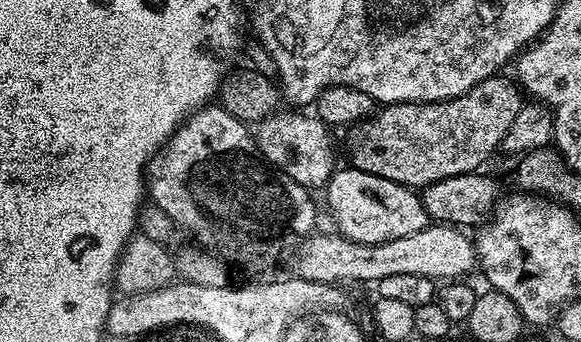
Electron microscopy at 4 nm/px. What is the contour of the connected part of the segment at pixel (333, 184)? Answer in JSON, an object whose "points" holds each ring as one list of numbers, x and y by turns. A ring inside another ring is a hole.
{"points":[[353,167,335,168,324,188,330,213,334,216,337,232,350,241,375,245,392,239,404,239,425,229,428,218,422,198,413,188,380,175,369,174]]}

